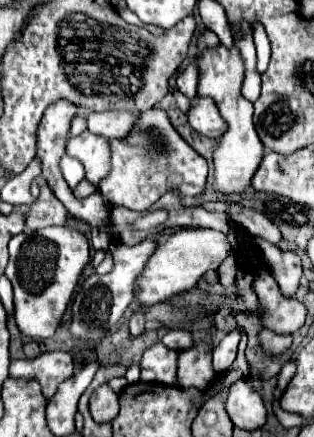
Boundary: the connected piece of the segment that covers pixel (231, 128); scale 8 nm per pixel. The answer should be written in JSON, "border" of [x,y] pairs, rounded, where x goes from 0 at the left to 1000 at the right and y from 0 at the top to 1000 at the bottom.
{"border":[[[701,98],[688,112],[650,112],[643,126],[624,135],[624,153],[637,162],[624,217],[631,222],[675,222],[688,231],[701,263],[726,281],[726,300],[701,314],[694,341],[682,346],[682,432],[707,446],[764,442],[783,428],[796,428],[803,400],[815,396],[815,387],[841,359],[834,323],[809,295],[809,281],[803,281],[809,245],[764,213],[764,199],[777,185],[777,135],[771,135],[764,112],[752,103],[713,108]]]}

